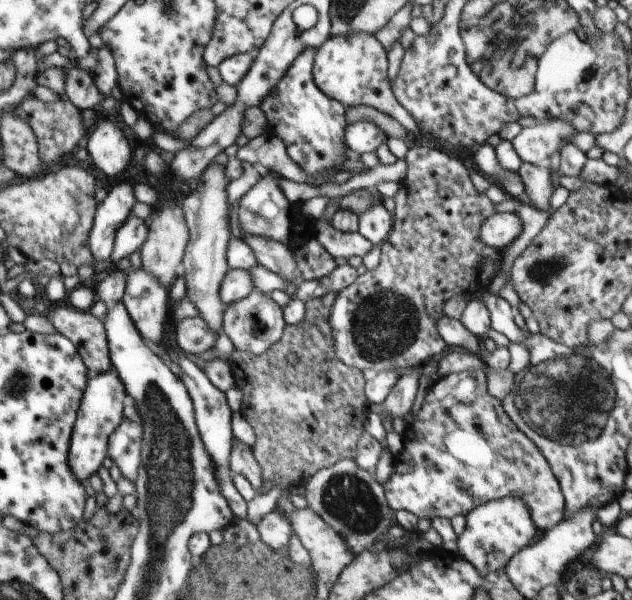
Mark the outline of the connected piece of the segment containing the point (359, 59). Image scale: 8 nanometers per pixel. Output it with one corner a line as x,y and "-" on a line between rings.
367,32
330,36
316,49
313,63
313,78
317,88
341,102
343,106
369,106
384,112
394,118
415,138
423,136
422,128
417,126
415,118
401,106
392,92
392,84
388,74
388,58
385,48
375,35

